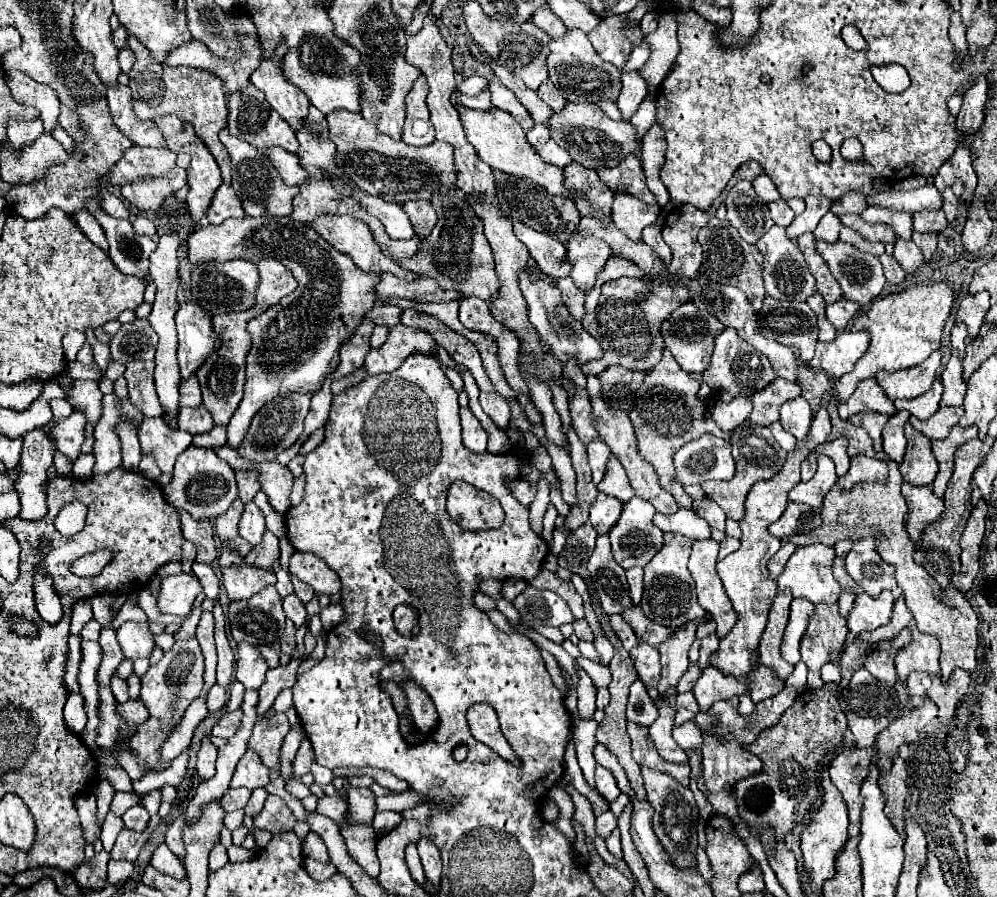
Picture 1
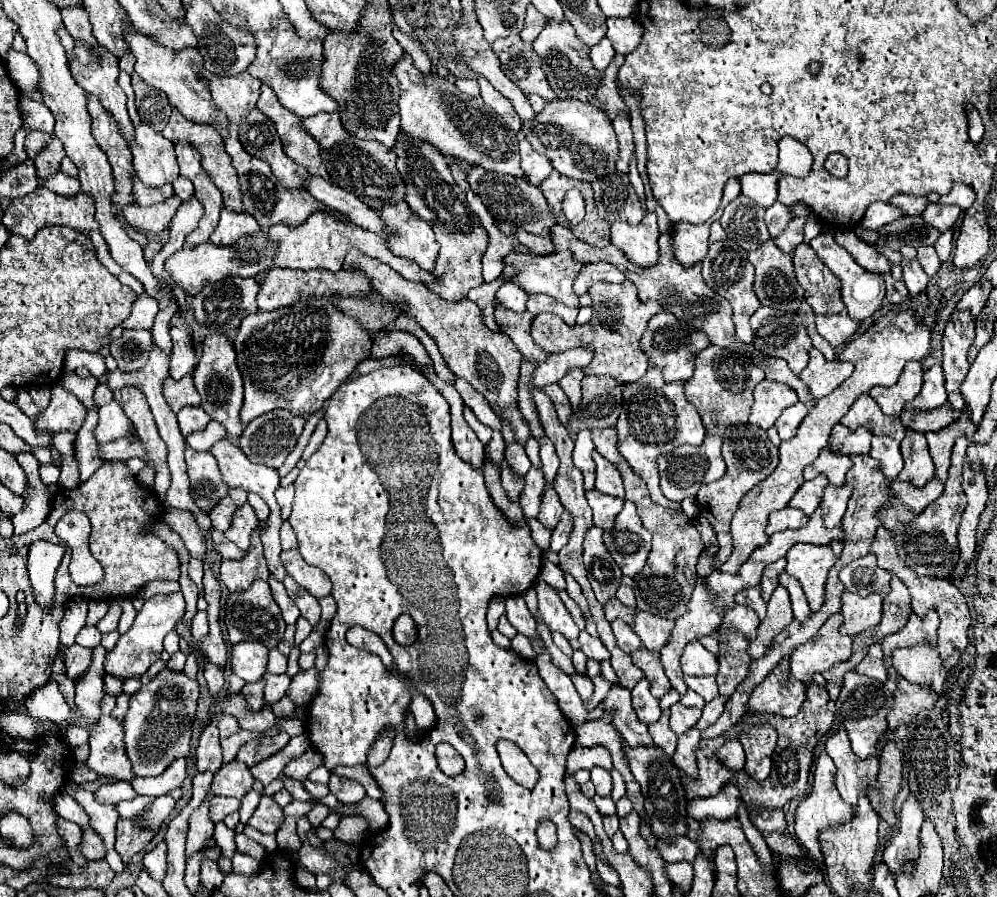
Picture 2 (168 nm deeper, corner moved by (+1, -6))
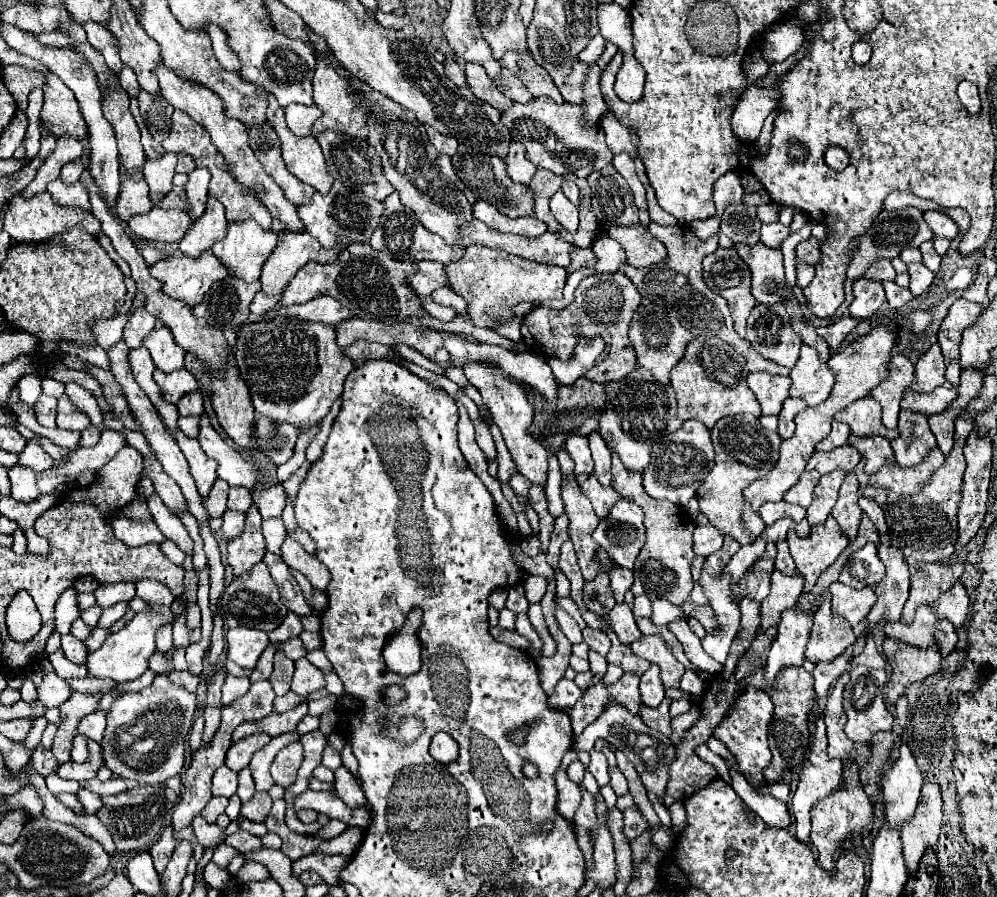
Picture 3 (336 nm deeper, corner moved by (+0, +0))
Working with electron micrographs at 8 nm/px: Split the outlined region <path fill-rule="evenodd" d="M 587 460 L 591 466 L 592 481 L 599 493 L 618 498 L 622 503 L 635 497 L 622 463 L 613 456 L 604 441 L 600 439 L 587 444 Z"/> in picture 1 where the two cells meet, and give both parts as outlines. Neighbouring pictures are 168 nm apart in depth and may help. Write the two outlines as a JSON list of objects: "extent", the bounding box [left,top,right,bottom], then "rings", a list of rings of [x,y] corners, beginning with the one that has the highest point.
[{"extent":[587,439,612,485],"rings":[[[601,439],[587,444],[587,460],[591,466],[594,485],[600,484],[604,479],[608,462],[612,456],[610,447],[607,447]]]},{"extent":[597,456,635,502],"rings":[[[612,456],[608,462],[606,475],[600,484],[597,484],[599,493],[613,496],[622,501],[629,502],[635,497],[635,491],[631,487],[626,471],[622,467],[622,463]]]}]

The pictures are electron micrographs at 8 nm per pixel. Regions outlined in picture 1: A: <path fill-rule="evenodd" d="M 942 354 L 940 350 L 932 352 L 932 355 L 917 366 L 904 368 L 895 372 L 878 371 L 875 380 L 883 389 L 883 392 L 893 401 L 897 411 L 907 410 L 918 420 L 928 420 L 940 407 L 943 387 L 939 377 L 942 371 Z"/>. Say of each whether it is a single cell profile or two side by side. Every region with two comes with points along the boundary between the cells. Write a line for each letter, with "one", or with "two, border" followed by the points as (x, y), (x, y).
A: two, border (938, 379), (924, 393), (916, 397), (896, 398), (893, 401)

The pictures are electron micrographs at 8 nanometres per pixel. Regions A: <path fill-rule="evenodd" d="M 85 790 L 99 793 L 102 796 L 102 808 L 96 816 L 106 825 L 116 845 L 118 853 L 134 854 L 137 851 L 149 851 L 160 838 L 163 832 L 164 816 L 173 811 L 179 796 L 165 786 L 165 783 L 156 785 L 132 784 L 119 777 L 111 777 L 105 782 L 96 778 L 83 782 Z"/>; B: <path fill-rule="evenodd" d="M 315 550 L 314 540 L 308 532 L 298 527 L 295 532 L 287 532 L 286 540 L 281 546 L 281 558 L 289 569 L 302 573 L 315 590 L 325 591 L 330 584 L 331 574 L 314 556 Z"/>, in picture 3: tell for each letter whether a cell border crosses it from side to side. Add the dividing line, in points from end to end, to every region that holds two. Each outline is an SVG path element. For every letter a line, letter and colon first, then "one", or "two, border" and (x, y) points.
A: two, border (130, 785), (121, 793), (102, 796)
B: two, border (286, 537), (294, 539), (309, 552), (313, 553)

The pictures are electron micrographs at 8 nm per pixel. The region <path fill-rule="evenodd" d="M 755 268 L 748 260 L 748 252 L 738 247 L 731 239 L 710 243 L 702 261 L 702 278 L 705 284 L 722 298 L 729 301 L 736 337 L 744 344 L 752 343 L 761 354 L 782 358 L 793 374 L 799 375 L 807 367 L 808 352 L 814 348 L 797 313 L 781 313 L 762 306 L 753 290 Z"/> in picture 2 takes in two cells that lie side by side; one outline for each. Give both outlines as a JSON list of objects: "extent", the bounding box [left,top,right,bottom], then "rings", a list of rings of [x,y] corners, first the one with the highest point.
[{"extent":[702,239,761,344],"rings":[[[731,239],[710,243],[707,255],[702,261],[702,278],[705,284],[722,298],[729,301],[736,337],[744,344],[752,343],[753,331],[750,328],[751,315],[761,307],[753,290],[755,268],[748,260],[748,252],[738,247]]]},{"extent":[750,306,814,375],"rings":[[[761,306],[751,315],[750,328],[753,331],[752,345],[761,354],[766,354],[771,358],[782,358],[789,365],[791,372],[796,375],[807,367],[808,352],[814,346],[797,313],[781,313],[780,310]]]}]

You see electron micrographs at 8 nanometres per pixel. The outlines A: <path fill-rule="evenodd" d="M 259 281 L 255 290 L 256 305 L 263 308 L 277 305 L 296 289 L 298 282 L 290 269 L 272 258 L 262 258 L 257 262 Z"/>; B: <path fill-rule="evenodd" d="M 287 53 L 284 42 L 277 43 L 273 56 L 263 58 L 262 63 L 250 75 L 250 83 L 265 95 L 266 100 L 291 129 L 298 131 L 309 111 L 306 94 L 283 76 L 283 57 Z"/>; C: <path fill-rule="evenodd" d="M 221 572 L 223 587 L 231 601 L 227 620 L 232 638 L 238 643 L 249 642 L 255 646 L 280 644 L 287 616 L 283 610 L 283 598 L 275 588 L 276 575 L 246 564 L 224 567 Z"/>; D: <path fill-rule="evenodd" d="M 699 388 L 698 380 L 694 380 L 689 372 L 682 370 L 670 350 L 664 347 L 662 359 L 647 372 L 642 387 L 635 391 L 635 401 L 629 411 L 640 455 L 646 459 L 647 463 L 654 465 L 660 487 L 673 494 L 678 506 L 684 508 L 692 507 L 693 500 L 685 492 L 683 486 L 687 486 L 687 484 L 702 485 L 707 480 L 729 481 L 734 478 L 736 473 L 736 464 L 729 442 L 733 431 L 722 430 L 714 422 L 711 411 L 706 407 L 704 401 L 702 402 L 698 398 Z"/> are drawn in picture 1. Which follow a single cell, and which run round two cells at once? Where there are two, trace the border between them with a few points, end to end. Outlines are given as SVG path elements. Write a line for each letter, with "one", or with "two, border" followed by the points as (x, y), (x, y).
A: one
B: one
C: two, border (274, 585), (266, 585), (248, 599), (237, 599), (231, 602)
D: two, border (728, 441), (716, 433), (707, 432), (685, 443), (673, 455), (674, 478), (683, 485)

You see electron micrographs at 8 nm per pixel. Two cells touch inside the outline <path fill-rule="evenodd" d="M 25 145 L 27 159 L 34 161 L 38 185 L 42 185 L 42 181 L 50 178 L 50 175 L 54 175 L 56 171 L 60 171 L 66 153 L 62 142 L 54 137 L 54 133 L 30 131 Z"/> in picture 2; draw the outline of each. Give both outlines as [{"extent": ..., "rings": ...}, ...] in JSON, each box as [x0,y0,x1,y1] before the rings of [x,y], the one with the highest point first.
[{"extent":[25,130,54,161],"rings":[[[41,130],[30,131],[29,134],[27,134],[25,144],[27,159],[29,159],[29,161],[34,161],[39,152],[44,151],[46,144],[52,141],[52,138],[54,138],[54,133]]]},{"extent":[34,137,66,185],"rings":[[[57,137],[52,138],[44,151],[39,152],[34,159],[38,185],[42,185],[44,179],[50,178],[56,171],[60,171],[61,162],[66,158],[62,142]]]}]

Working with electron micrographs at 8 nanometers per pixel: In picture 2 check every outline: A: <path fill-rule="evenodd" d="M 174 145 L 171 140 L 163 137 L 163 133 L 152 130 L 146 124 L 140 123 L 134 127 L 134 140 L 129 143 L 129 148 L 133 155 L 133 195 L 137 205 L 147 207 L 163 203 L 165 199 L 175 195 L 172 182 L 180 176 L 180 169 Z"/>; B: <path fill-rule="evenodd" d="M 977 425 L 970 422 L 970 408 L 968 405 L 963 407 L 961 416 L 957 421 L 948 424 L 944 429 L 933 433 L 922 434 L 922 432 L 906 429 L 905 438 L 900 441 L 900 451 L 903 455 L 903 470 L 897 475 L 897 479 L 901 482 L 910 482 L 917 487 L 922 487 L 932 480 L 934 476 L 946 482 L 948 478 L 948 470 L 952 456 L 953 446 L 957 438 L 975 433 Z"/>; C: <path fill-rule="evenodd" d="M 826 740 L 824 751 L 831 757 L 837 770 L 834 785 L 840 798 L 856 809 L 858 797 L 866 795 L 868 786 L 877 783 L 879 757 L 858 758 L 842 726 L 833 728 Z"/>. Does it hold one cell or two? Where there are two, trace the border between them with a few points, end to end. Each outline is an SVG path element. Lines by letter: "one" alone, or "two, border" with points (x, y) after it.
A: two, border (135, 177), (151, 187), (161, 187), (167, 182), (171, 183)
B: two, border (925, 434), (930, 455), (935, 475)
C: one

